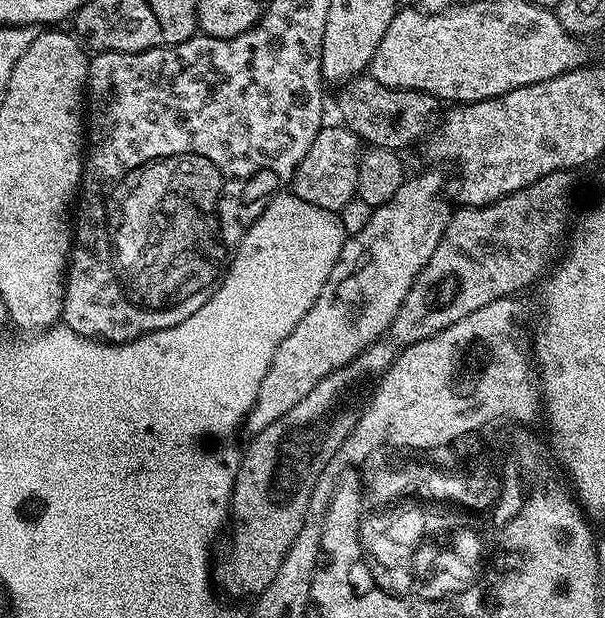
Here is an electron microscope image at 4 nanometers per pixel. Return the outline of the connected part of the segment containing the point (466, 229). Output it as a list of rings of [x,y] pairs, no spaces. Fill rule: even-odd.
[[[572,170],[551,172],[547,176],[535,180],[535,184],[531,184],[527,188],[519,188],[515,192],[511,192],[507,196],[503,196],[499,200],[495,200],[486,206],[466,206],[464,208],[454,209],[453,219],[447,224],[447,232],[443,232],[443,240],[439,240],[439,248],[435,248],[431,260],[427,260],[427,264],[419,272],[419,276],[416,280],[411,284],[411,288],[403,300],[403,304],[399,308],[395,320],[389,325],[387,340],[373,343],[372,346],[368,346],[355,360],[351,360],[343,368],[339,368],[335,372],[331,372],[323,380],[319,380],[319,384],[315,384],[315,388],[311,388],[311,392],[307,392],[307,396],[303,396],[303,400],[299,400],[299,404],[295,404],[295,408],[291,408],[291,412],[285,413],[284,416],[279,416],[279,420],[275,420],[275,424],[263,428],[263,432],[252,435],[251,441],[253,441],[253,443],[251,443],[249,447],[247,445],[244,447],[241,455],[241,463],[239,464],[239,472],[235,476],[235,488],[233,489],[232,496],[229,497],[229,523],[227,526],[227,538],[229,534],[229,543],[226,544],[225,551],[221,554],[221,559],[219,559],[218,562],[216,559],[215,562],[216,577],[217,574],[221,577],[222,584],[225,585],[231,593],[256,596],[267,588],[267,584],[271,584],[271,580],[275,580],[275,575],[279,572],[279,568],[282,567],[287,552],[298,545],[297,537],[300,536],[301,529],[305,526],[305,517],[309,514],[309,505],[313,502],[313,493],[316,492],[317,485],[320,484],[321,477],[325,474],[325,469],[332,464],[333,457],[335,457],[337,453],[342,453],[347,436],[351,436],[355,424],[361,419],[361,413],[363,413],[366,406],[368,406],[369,399],[373,396],[373,391],[377,383],[380,382],[381,377],[385,375],[385,371],[388,370],[389,365],[392,364],[393,359],[397,357],[398,353],[404,350],[405,347],[415,344],[419,340],[427,340],[431,336],[435,336],[439,332],[451,328],[451,324],[463,320],[463,316],[471,316],[471,312],[483,308],[483,304],[491,304],[500,298],[508,298],[516,295],[518,293],[516,290],[527,289],[533,281],[536,283],[538,279],[554,265],[555,255],[562,249],[563,239],[570,229],[569,197],[573,194],[573,177],[575,177],[575,174]]]

